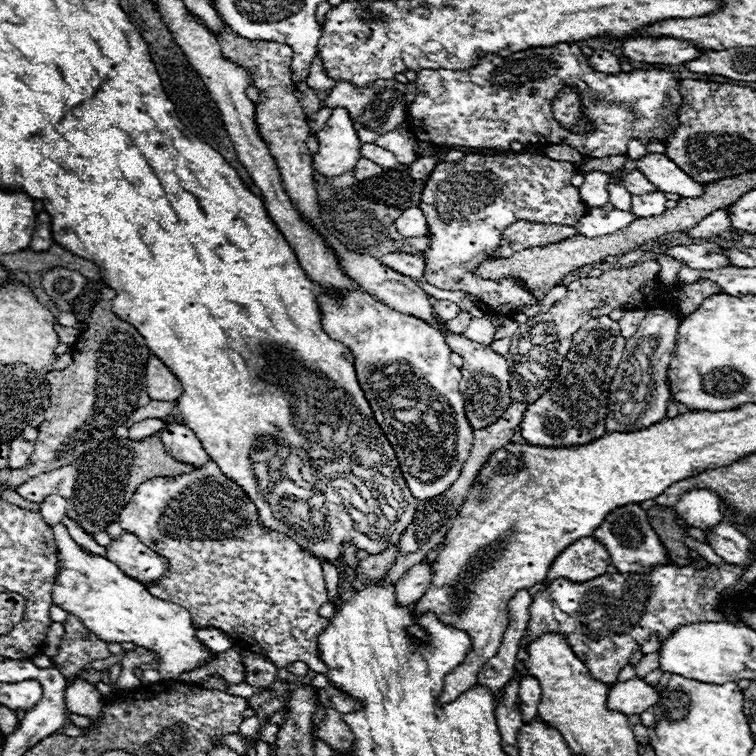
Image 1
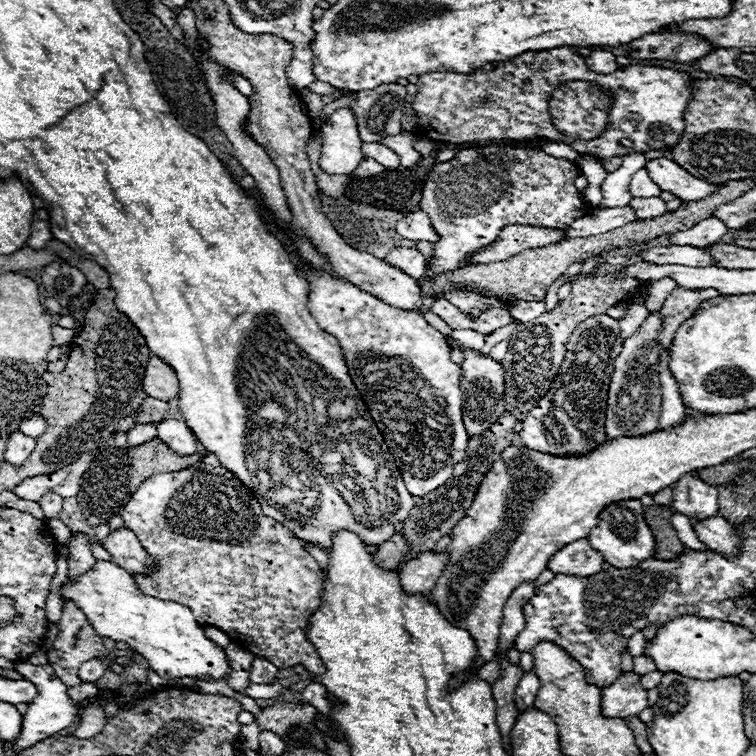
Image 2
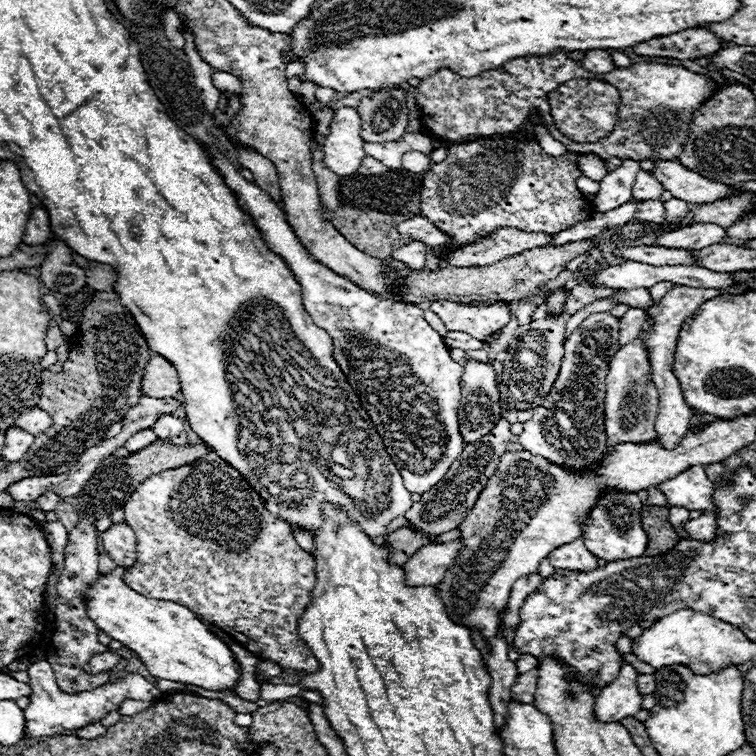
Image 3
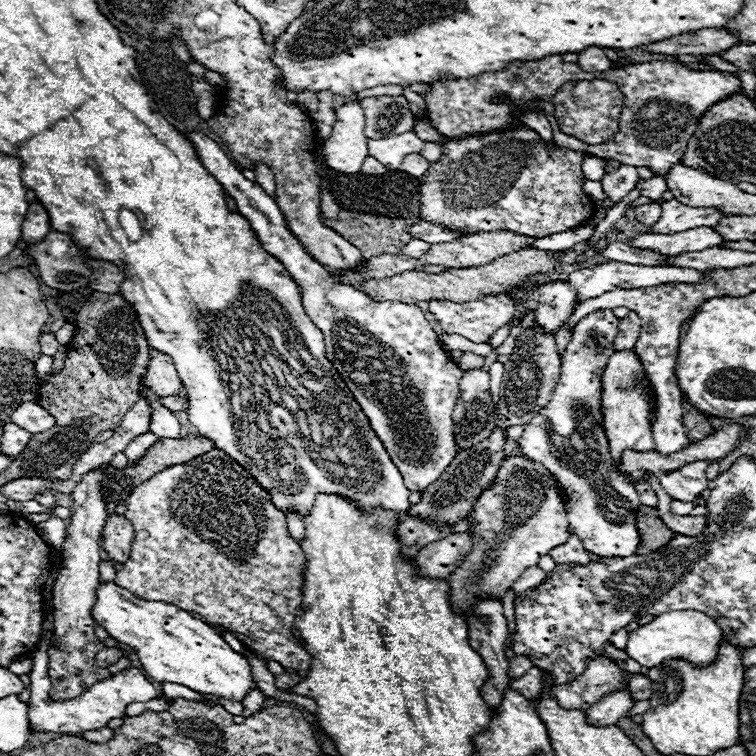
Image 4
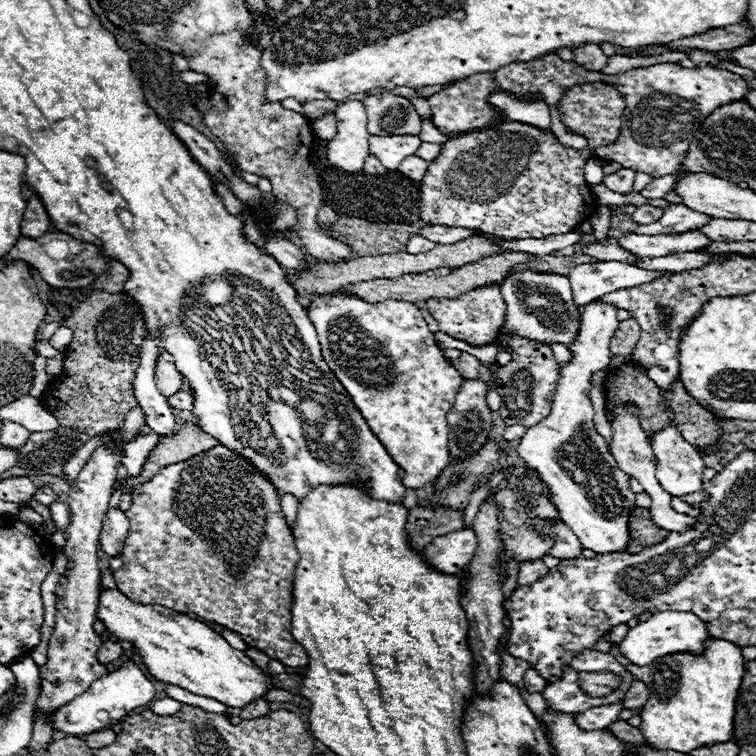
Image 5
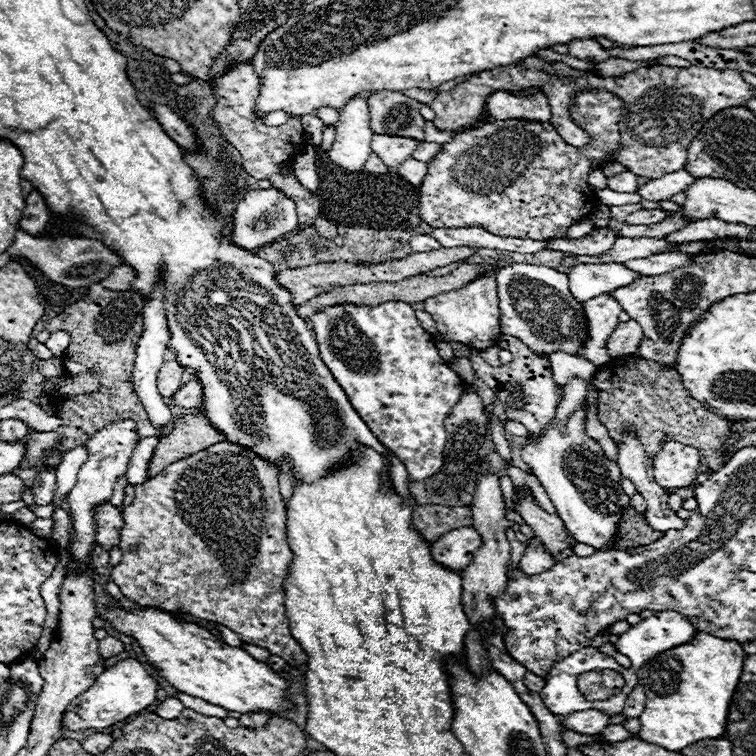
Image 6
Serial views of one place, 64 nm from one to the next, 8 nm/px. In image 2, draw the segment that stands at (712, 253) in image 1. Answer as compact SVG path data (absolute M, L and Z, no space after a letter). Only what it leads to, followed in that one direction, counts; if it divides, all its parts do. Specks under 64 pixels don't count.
M658 246L640 252L644 262L652 264L682 264L682 266L710 266L712 258L708 248L692 248L692 246Z

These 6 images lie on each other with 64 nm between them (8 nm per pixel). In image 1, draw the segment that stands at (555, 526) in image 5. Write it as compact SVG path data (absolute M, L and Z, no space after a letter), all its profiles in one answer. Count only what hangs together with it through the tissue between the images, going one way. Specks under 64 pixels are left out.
M588 536L570 544L566 550L562 550L562 554L558 554L558 558L554 558L546 584L550 584L554 578L572 578L572 582L584 582L604 574L608 564L610 556L606 548L598 546L598 542Z

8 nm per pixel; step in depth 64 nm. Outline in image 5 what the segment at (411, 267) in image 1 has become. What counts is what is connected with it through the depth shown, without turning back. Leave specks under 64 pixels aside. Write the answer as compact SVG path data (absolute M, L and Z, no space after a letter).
M414 234L414 236L410 236L410 240L408 240L406 252L408 252L408 254L422 254L422 252L430 252L434 246L436 246L434 242L430 242L430 240Z

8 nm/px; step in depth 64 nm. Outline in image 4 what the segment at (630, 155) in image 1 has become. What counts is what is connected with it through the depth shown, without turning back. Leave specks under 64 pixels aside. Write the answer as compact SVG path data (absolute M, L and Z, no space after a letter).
M620 166L616 172L610 172L602 178L602 188L610 200L622 200L638 180L638 170L634 166Z

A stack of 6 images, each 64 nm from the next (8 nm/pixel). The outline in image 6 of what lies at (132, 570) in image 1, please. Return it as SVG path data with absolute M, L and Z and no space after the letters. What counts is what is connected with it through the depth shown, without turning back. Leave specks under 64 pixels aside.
M104 502L96 506L94 510L94 526L96 526L96 542L104 548L110 550L112 546L118 544L118 534L124 526L122 520L122 510L112 506L110 502Z

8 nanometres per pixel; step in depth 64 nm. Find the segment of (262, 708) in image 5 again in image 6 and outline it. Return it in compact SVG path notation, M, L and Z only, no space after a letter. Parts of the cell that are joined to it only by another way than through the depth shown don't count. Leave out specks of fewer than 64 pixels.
M242 714L240 716L240 726L244 728L260 728L260 726L266 726L270 720L268 714Z

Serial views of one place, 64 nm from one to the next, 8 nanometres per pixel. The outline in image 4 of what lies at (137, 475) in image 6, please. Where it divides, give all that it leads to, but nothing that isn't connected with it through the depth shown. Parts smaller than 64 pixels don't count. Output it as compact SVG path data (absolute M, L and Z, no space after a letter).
M146 432L146 434L134 438L134 440L126 446L126 450L124 450L124 454L126 454L126 458L128 458L128 464L130 464L130 466L136 464L136 462L142 458L142 454L146 454L146 450L148 450L150 446L154 446L156 442L158 442L158 436L152 434L152 432Z

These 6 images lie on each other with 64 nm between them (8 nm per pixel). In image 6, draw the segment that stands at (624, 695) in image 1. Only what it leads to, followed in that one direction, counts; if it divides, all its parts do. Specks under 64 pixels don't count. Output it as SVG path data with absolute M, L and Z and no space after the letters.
M584 710L582 714L564 716L560 724L564 728L572 730L572 732L594 736L594 734L600 734L606 728L608 718L606 718L606 714L598 714L598 710Z

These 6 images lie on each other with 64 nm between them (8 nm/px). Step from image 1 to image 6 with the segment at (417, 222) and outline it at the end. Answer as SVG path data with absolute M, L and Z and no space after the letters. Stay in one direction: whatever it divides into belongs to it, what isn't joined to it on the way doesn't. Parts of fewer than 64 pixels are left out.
M434 228L430 236L436 238L446 248L472 246L472 248L492 248L492 250L502 250L502 252L524 252L524 254L534 254L534 252L544 250L544 242L502 238L482 228Z

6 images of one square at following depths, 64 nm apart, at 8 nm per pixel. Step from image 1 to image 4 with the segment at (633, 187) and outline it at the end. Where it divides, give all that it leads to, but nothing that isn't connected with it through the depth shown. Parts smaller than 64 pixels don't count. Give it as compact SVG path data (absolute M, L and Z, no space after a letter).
M654 176L650 180L644 180L644 182L638 182L638 188L640 188L640 194L646 196L646 198L652 198L652 200L660 200L662 194L668 190L668 184L662 176Z

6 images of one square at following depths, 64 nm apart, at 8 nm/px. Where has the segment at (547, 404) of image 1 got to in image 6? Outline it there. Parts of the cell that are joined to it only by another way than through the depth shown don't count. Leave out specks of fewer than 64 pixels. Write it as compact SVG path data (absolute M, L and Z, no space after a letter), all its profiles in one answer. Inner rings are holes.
M600 294L598 298L584 302L584 310L588 318L588 342L580 356L588 358L596 368L600 368L610 360L606 352L606 338L614 332L614 326L618 326L622 306L612 294ZM572 378L562 390L564 402L556 410L556 420L540 442L528 442L522 448L522 458L544 486L574 540L590 544L596 550L610 548L610 542L616 536L616 524L622 510L628 508L630 498L620 488L622 474L618 466L604 458L598 442L584 432L582 400L586 398L586 382Z

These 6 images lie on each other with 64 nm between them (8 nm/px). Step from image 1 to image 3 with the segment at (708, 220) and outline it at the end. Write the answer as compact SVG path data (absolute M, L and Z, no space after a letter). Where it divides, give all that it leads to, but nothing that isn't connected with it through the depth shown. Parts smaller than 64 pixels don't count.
M698 224L688 226L674 232L662 232L656 236L656 246L662 248L684 248L684 250L700 250L712 244L720 244L726 232L714 224Z

